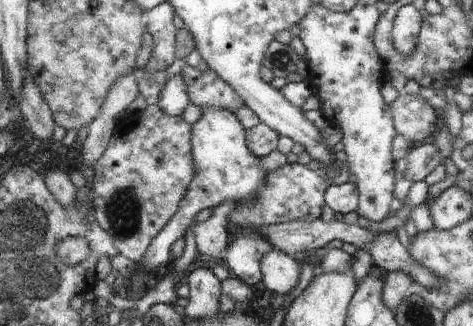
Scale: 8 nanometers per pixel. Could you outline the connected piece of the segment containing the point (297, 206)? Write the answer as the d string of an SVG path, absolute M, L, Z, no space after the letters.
M284 163L279 169L269 172L266 184L258 188L258 199L236 207L228 218L232 242L223 262L227 264L232 274L246 282L248 286L263 282L262 258L270 250L274 250L274 246L262 236L262 228L296 220L310 222L320 219L322 206L327 205L324 193L329 188L328 184L335 182L329 174L320 176L318 172L299 163Z

